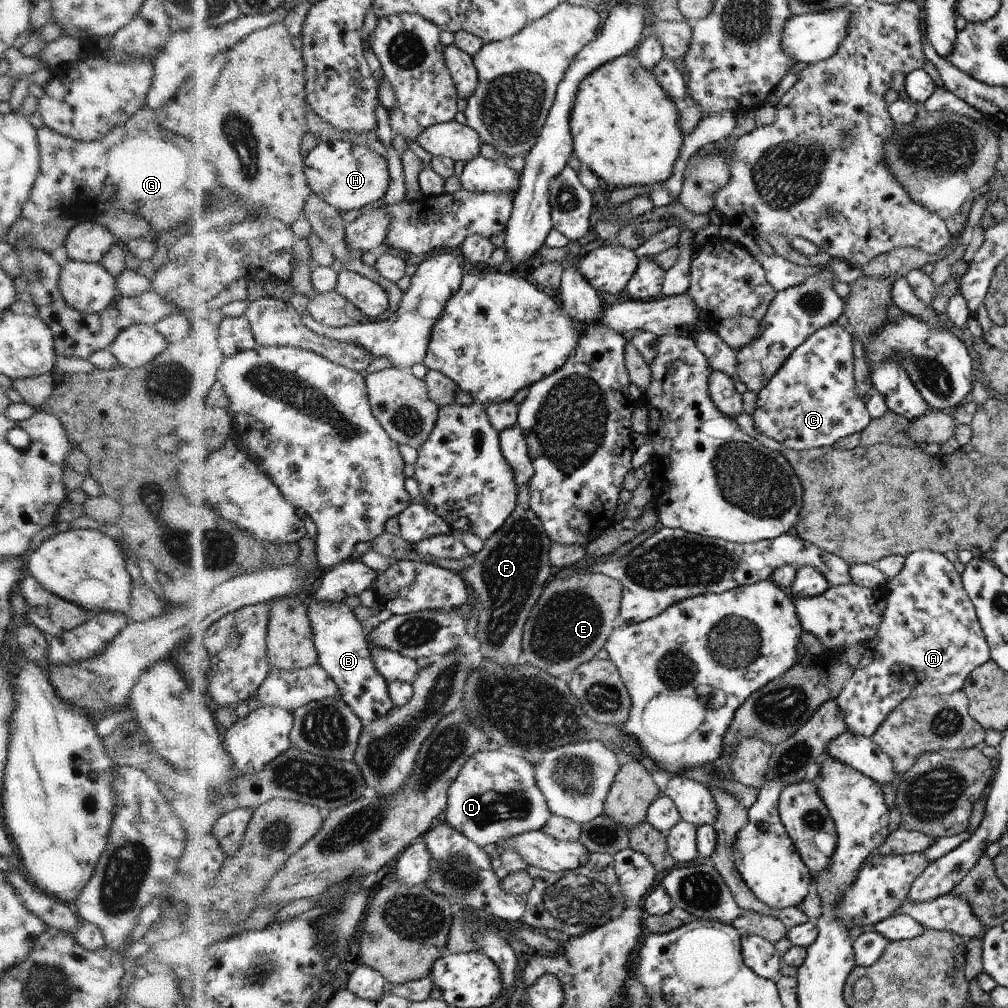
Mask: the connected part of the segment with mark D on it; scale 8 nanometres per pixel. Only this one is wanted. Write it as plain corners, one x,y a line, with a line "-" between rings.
491,747
487,750
480,749
459,770
458,777
447,790
447,808
442,821
467,835
478,846
486,846
486,844
503,845
522,833
541,830
547,824
548,818
550,810
546,794
538,785
538,780
534,780
534,766
530,761
524,760
524,757
516,751

